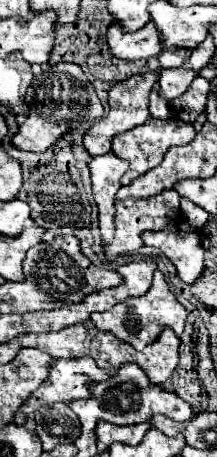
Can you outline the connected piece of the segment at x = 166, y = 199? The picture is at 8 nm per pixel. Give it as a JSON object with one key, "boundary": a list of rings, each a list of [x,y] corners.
{"boundary":[[[174,189],[164,190],[147,199],[127,198],[127,200],[119,200],[115,204],[115,208],[117,208],[117,212],[115,212],[117,232],[115,232],[113,242],[104,246],[105,256],[110,261],[121,254],[127,254],[127,252],[133,252],[133,250],[141,248],[141,232],[159,230],[159,228],[167,226],[171,220],[175,220],[181,214],[180,196]]]}

